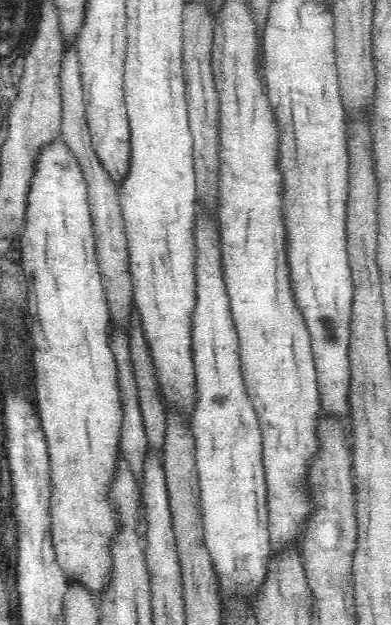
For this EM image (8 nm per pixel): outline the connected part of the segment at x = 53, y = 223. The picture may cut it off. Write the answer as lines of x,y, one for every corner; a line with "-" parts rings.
62,139
46,145
38,157
29,184
25,206
25,230
19,240
32,322
38,416
49,455
52,488
50,498
52,543
57,564
70,584
80,584
90,591
95,602
113,578
113,536
121,530
117,511
111,505
109,488
117,470
123,410
117,387
117,363
109,347
110,314
104,285
96,259
92,216
88,204
86,180
77,158

